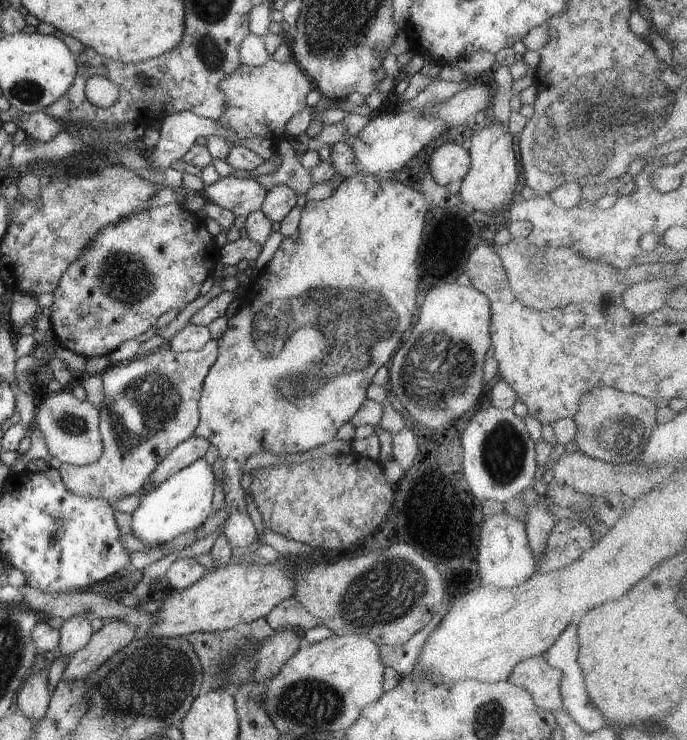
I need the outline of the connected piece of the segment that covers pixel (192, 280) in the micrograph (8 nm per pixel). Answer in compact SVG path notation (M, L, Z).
M168 204L150 210L144 210L144 212L134 212L132 216L124 218L122 222L110 224L110 226L102 228L94 236L94 240L90 240L90 244L87 244L86 248L84 248L82 256L76 262L70 264L70 268L64 272L62 279L59 280L58 288L54 292L54 304L50 306L52 312L50 312L49 318L51 323L50 330L55 335L57 343L62 348L71 350L87 359L94 358L95 356L106 356L113 350L116 350L116 347L120 346L123 342L136 339L147 330L150 330L152 326L157 324L160 316L170 309L179 308L181 312L188 304L196 300L200 295L202 284L214 273L214 268L219 263L220 249L215 242L215 238L208 232L205 220L205 218L187 211L183 205Z

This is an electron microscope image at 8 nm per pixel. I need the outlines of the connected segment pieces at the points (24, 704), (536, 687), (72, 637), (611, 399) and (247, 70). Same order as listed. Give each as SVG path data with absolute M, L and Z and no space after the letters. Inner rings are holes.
M48 670L30 672L18 692L18 709L30 722L37 723L46 714L51 692L48 684ZM38 672L38 674L36 674Z
M543 655L539 657L532 657L523 661L520 661L510 673L507 678L512 684L525 688L532 696L533 701L545 711L562 711L563 708L563 696L561 695L561 680L563 672L556 667L550 666Z
M70 616L58 630L60 642L58 650L61 656L72 656L88 644L94 634L90 626L90 618L86 616Z
M611 386L594 387L582 393L578 410L571 416L577 426L576 448L586 456L605 463L633 463L645 451L651 432L657 427L656 403L636 393L625 393Z
M273 55L258 67L241 65L232 76L224 78L218 88L226 96L226 112L214 120L234 130L240 138L265 138L279 141L290 118L307 108L307 96L315 89L313 82L293 60L278 62Z

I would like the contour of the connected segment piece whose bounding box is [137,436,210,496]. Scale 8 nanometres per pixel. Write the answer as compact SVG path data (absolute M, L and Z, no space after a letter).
M198 436L188 438L188 440L176 446L176 448L158 464L158 468L150 474L148 482L144 484L144 488L141 488L137 494L144 496L146 492L156 490L166 478L170 478L172 474L182 470L182 468L186 468L186 466L192 464L192 462L196 462L198 458L204 458L204 454L206 454L206 450L208 450L209 446L208 440L204 440L204 438Z

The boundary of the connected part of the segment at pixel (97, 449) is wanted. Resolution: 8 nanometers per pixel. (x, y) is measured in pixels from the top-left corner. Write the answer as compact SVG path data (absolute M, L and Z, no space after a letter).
M63 389L49 391L42 404L35 408L32 429L38 428L44 436L48 452L60 462L84 466L92 464L102 456L102 435L100 434L99 408L90 401L78 400L71 392Z

